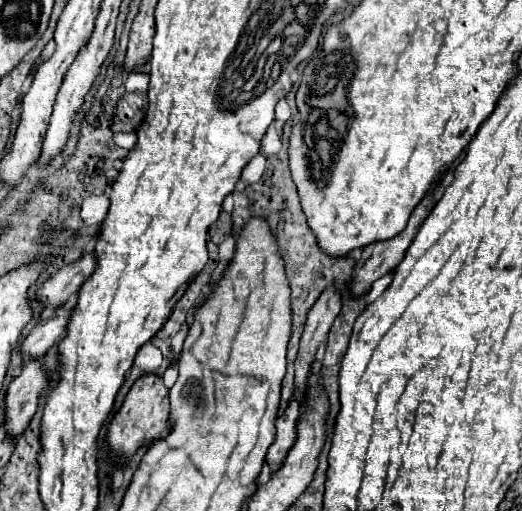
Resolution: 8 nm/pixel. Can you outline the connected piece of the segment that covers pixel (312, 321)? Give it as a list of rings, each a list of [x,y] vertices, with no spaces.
[[[330,284],[316,300],[314,308],[308,312],[306,328],[300,340],[300,352],[296,358],[296,390],[300,396],[304,396],[306,392],[310,364],[318,358],[318,348],[322,342],[326,342],[330,326],[334,324],[340,308],[342,308],[342,292],[334,284]]]

